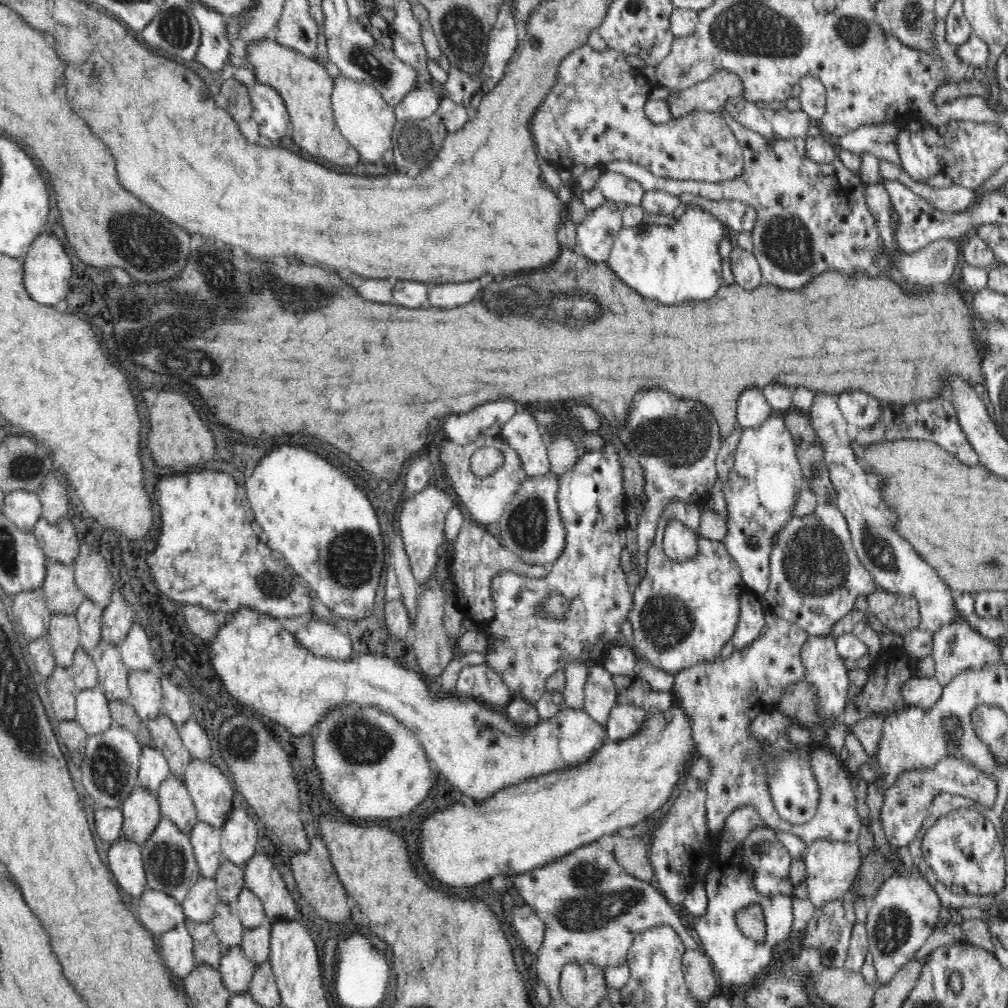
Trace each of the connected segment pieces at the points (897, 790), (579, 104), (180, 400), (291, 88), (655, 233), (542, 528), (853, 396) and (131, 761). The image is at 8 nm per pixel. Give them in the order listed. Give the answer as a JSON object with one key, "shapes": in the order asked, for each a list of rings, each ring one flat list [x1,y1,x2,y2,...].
{"shapes":[[[954,754,943,757,932,768,924,771,909,771,903,773,898,783,885,792,883,805,880,811,880,822,883,826,885,837,892,848,905,850,914,840,928,821,928,809,934,796,941,792,966,797,974,802,984,804,988,808,994,806,997,799,997,778,981,772,971,762,964,760,961,755]],[[584,45,570,52,558,66,550,94,530,118,530,133,536,143,536,154,558,168,567,169,575,164,593,167,603,166,613,160,627,160,640,164,656,176,675,181,717,183,742,174,744,159,741,144,721,114,692,110,682,118,673,118,666,124,654,124,645,115,645,104,652,88,642,69,632,67,626,61,626,56,619,51,607,48,601,52]],[[144,390,142,392,148,416,150,416,150,430,146,434,146,442,150,446,150,452,160,466,172,466,172,464,185,464,185,466,194,466,204,464,214,458,216,454,216,442,214,434,206,426,206,422,200,418,200,412,196,406,178,392,152,392]],[[269,39,250,42,245,55,254,66,255,80,275,88,284,99,290,119,290,137,305,157,338,166,354,166,360,160,358,151,338,130,332,110,333,78,324,64]],[[686,205,684,213,670,226,642,222,634,228,624,227,620,230,614,240,607,265,632,291,646,299,674,305,692,299,706,301,712,299,723,285,719,247,728,235,731,233,714,214,696,205]],[[552,470,539,477,526,474,520,488,513,493,513,497,505,506,500,521,499,539,504,547,515,552,526,564,544,565,549,568,564,552,566,529,556,501,558,482,559,478]],[[863,390,841,392,837,395,837,403,850,428,855,432,875,429,885,404]],[[115,723,100,736,89,736,81,760,82,784,87,799,94,802,96,807,120,808,133,787,138,786,141,749,134,734]]]}

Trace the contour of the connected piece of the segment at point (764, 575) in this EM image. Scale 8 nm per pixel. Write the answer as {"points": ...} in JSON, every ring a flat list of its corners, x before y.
{"points":[[781,415,770,416,760,426,742,431,734,465,722,483,728,510,728,530,723,541,740,569,744,584,760,595,767,591,769,585,773,538,790,522,798,491,807,486,793,436]]}

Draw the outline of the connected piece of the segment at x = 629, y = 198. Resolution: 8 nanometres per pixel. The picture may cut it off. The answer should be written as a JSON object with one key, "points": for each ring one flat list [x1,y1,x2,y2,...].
{"points":[[605,169,595,186,600,189,606,201,614,201,618,204,626,204,626,206,640,205,645,192,642,185,636,180]]}

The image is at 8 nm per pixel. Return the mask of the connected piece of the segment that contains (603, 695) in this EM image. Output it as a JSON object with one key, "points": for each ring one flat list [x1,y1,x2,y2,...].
{"points":[[602,661,594,662,589,667,584,698,585,712,595,722,606,726,610,712,617,705,617,696,613,676,606,671]]}

